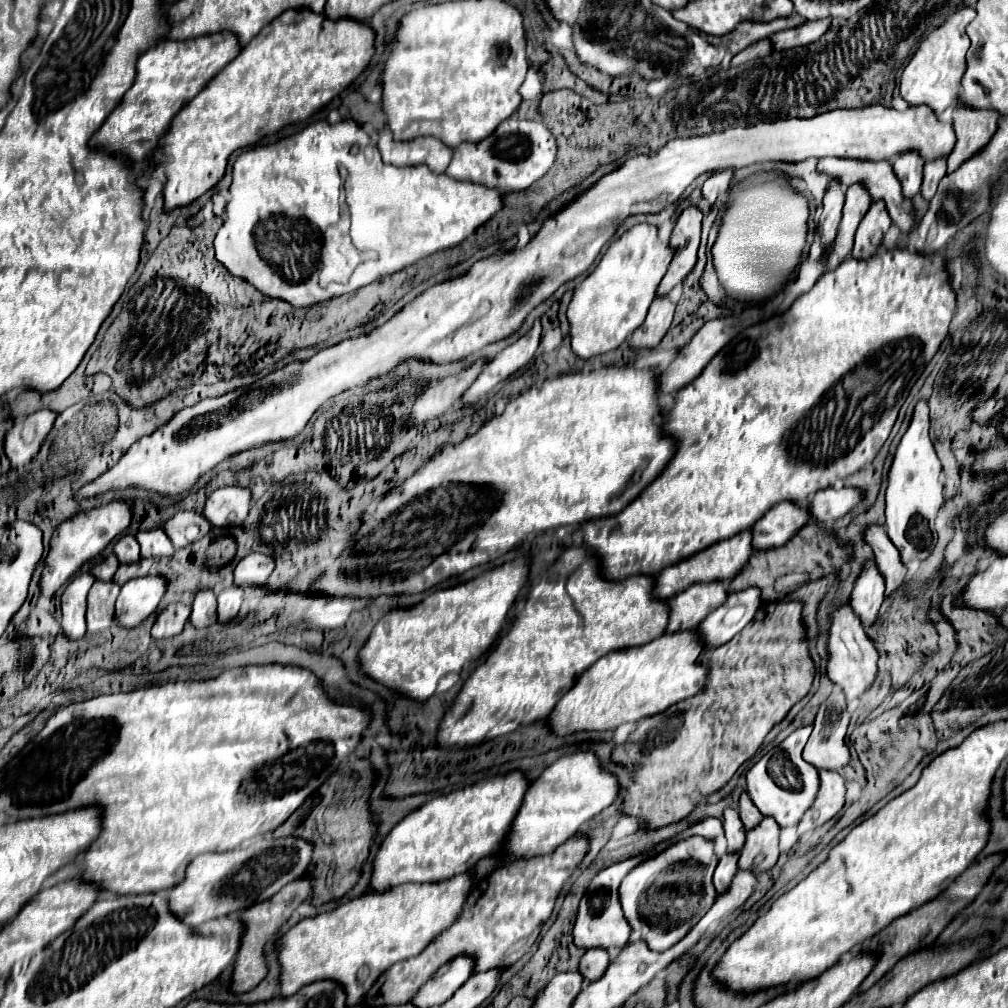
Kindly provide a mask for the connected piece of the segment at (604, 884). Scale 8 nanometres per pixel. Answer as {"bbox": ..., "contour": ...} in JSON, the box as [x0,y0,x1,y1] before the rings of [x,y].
{"bbox":[573,855,645,951],"contour":[[[645,855],[631,857],[627,861],[607,867],[595,875],[595,879],[589,883],[589,887],[579,903],[579,911],[577,911],[577,919],[575,919],[575,927],[573,927],[573,943],[577,947],[581,947],[581,949],[599,947],[599,949],[613,951],[613,949],[621,949],[623,945],[627,945],[629,935],[631,935],[631,927],[629,927],[627,919],[623,917],[617,889],[619,889],[619,883],[623,881],[623,877],[643,861],[645,861]]]}

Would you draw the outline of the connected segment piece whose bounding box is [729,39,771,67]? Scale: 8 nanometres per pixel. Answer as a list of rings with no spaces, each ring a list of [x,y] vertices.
[[[763,39],[755,45],[751,45],[751,49],[745,49],[745,53],[739,53],[731,59],[731,65],[729,67],[737,67],[741,63],[747,63],[747,61],[753,61],[753,59],[759,59],[759,57],[765,57],[771,53],[771,43],[769,39]]]

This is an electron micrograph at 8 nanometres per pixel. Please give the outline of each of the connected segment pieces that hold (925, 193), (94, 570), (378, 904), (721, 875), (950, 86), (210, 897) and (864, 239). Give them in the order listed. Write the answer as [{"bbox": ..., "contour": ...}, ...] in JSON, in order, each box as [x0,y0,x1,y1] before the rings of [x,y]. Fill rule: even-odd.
[{"bbox":[921,161,947,201],"contour":[[[931,161],[931,165],[923,167],[923,183],[921,183],[921,197],[931,201],[939,181],[945,177],[947,163],[945,161]]]},{"bbox":[91,553,119,581],"contour":[[[111,553],[109,557],[105,557],[103,561],[99,561],[99,563],[95,563],[95,565],[91,567],[91,575],[93,575],[95,579],[99,579],[99,581],[111,581],[117,567],[119,567],[119,561],[117,561],[117,557]]]},{"bbox":[275,871,473,1005],"contour":[[[471,871],[455,875],[455,879],[431,883],[431,885],[403,885],[389,889],[389,893],[379,895],[379,893],[369,893],[361,895],[353,901],[347,901],[339,905],[337,909],[299,921],[295,927],[291,927],[287,933],[283,933],[275,941],[277,949],[277,961],[281,967],[279,973],[279,983],[281,983],[281,993],[279,997],[293,997],[301,987],[311,985],[315,981],[335,981],[345,989],[347,995],[347,1005],[359,1005],[363,1001],[363,995],[371,985],[377,981],[377,977],[387,971],[391,965],[411,959],[419,955],[431,937],[435,933],[441,933],[459,917],[459,909],[463,907],[463,901],[467,899],[467,893],[473,887],[473,877]]]},{"bbox":[713,853,739,893],"contour":[[[725,853],[719,859],[719,865],[717,865],[715,875],[713,875],[713,885],[715,885],[717,893],[723,893],[723,889],[727,889],[727,885],[731,883],[731,877],[735,877],[735,873],[739,869],[737,859],[739,859],[737,853]]]},{"bbox":[901,7,975,115],"contour":[[[963,7],[957,13],[953,13],[949,19],[943,21],[941,27],[933,29],[919,45],[917,53],[909,61],[909,65],[903,69],[901,75],[901,97],[909,105],[927,105],[931,107],[937,115],[943,113],[947,107],[955,105],[959,97],[959,81],[965,65],[965,53],[969,49],[969,37],[965,33],[965,27],[975,19],[975,9],[973,7]]]},{"bbox":[167,835,311,929],"contour":[[[261,835],[243,849],[203,853],[187,865],[185,877],[167,895],[169,911],[193,929],[227,913],[245,911],[257,901],[261,903],[273,897],[287,883],[299,879],[311,861],[311,851],[311,845],[297,837],[273,839],[271,835]]]},{"bbox":[853,201,891,259],"contour":[[[883,201],[873,203],[857,229],[853,257],[855,259],[873,257],[877,251],[877,245],[883,241],[883,235],[889,229],[889,225],[891,225],[891,219],[887,217],[887,209],[883,207]]]}]

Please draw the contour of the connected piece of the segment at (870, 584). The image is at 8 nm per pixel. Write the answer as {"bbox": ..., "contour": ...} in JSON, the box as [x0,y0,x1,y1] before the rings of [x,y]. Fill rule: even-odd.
{"bbox":[851,561,885,629],"contour":[[[865,561],[851,591],[851,609],[855,611],[855,615],[859,615],[865,629],[869,629],[875,623],[879,605],[883,603],[885,597],[883,593],[885,593],[883,575],[877,571],[873,561]]]}

